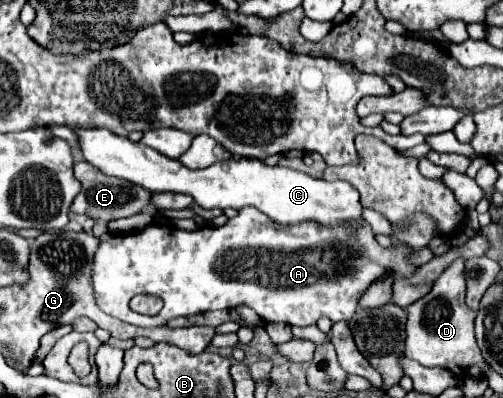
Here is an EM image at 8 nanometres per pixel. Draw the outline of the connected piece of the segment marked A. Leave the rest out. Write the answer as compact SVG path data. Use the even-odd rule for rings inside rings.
M244 207L222 227L204 225L196 231L182 231L170 225L152 223L138 233L114 235L108 241L102 241L94 253L92 281L96 305L106 315L112 315L136 327L160 327L174 317L190 317L176 313L206 313L216 309L234 309L238 305L248 305L266 323L304 327L314 325L320 317L328 317L332 323L350 321L360 297L374 281L390 273L396 279L408 279L416 273L418 265L410 261L410 255L412 247L406 243L390 247L378 245L370 225L364 219L344 221L334 227L318 221L300 221L284 225L276 223L256 207ZM140 293L160 297L164 301L162 311L154 317L134 313L128 307L128 303L134 295Z

